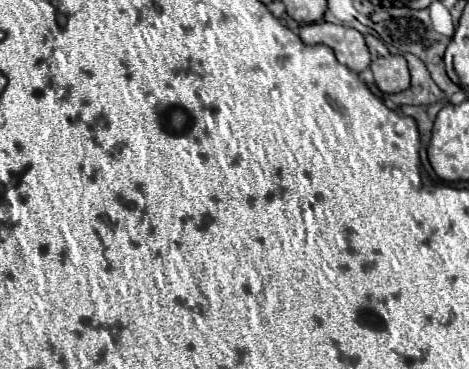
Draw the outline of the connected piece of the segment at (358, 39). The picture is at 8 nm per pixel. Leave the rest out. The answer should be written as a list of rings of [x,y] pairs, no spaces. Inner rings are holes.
[[[320,20],[314,24],[304,24],[300,28],[300,38],[304,44],[330,46],[336,52],[338,62],[356,74],[370,66],[370,50],[364,42],[364,36],[354,28]]]

